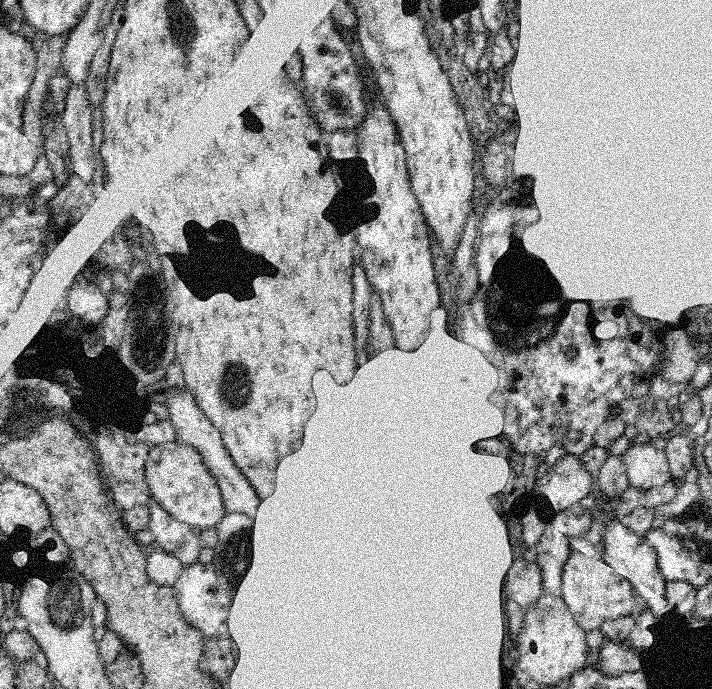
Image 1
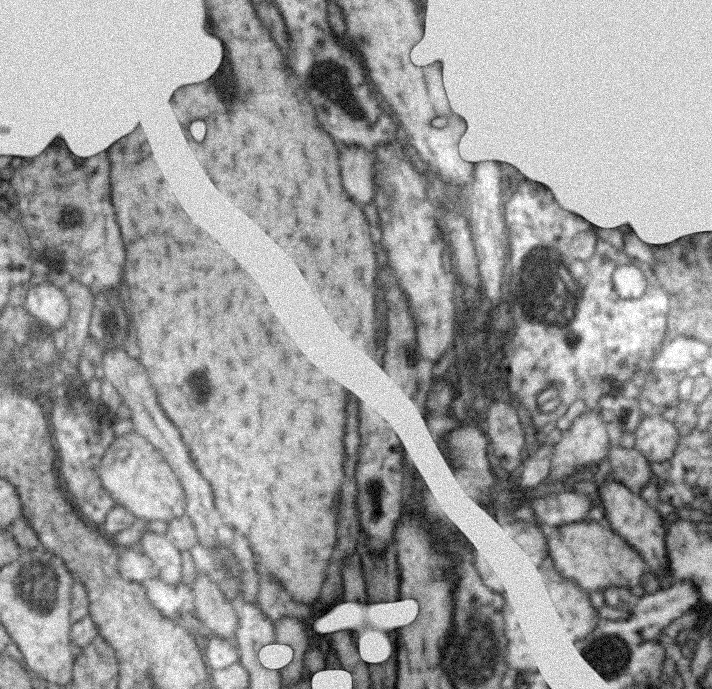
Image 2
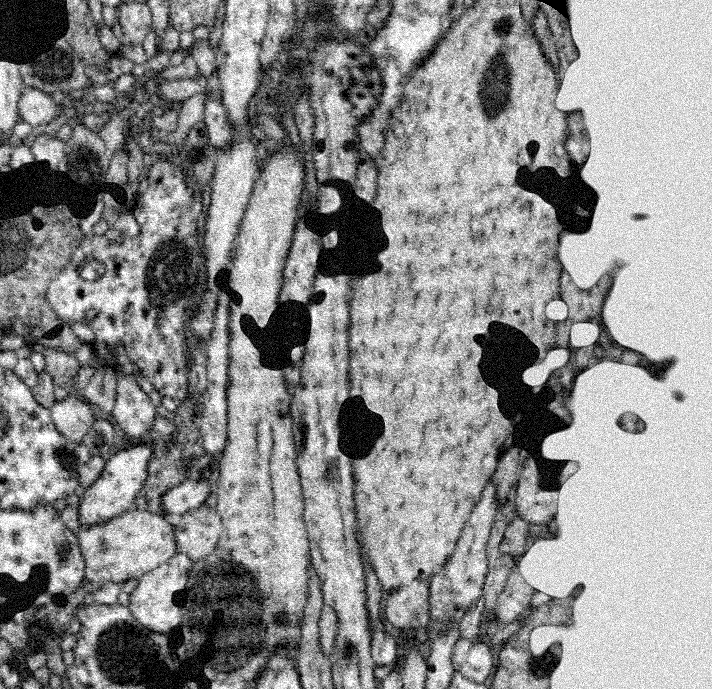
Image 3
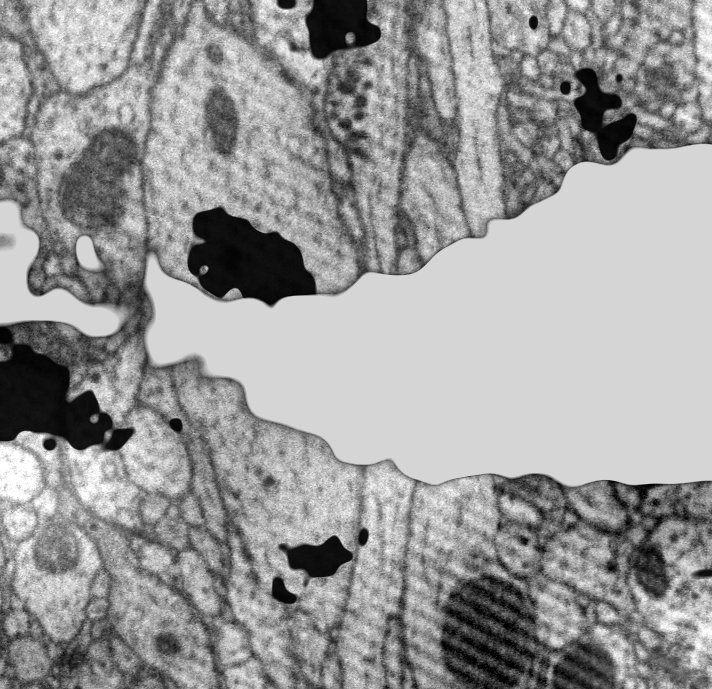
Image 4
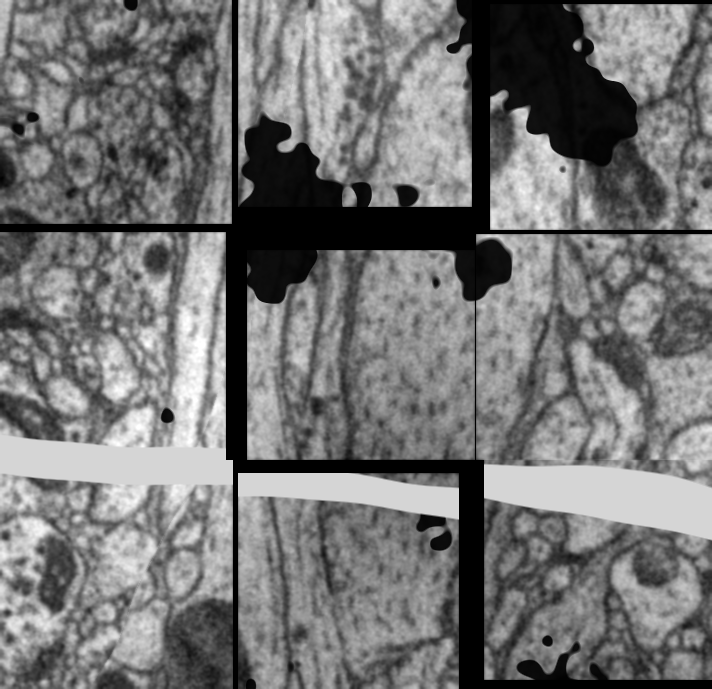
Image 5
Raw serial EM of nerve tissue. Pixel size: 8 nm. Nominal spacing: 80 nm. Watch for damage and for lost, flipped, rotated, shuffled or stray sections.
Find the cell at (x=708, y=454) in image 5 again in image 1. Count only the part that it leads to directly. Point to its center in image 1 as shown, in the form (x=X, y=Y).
(x=21, y=511)

